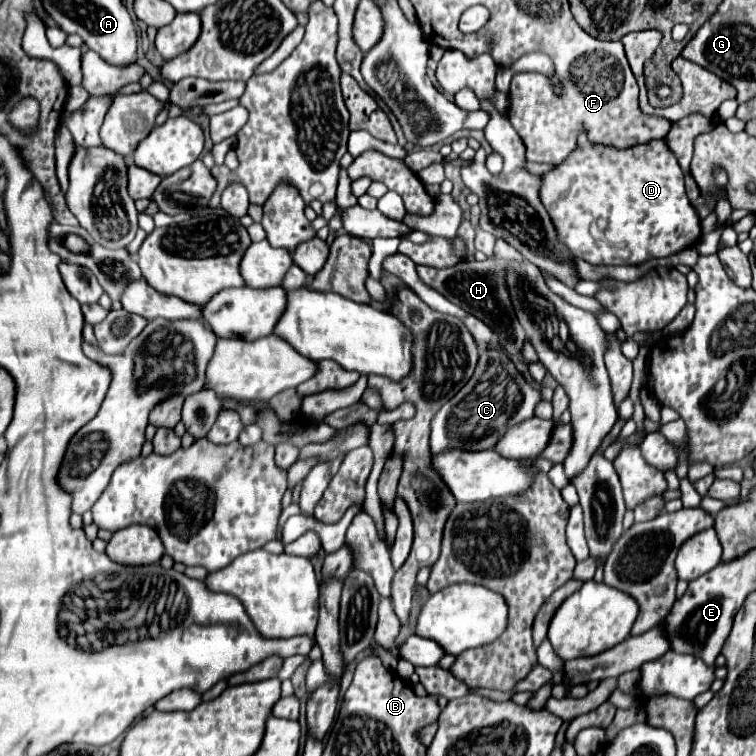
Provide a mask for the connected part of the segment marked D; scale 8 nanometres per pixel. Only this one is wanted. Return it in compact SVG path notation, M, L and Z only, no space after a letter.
M581 133L577 148L570 156L555 169L541 175L539 199L547 207L553 225L557 225L557 239L561 239L575 257L595 267L639 265L649 259L681 253L701 241L701 219L687 199L683 169L665 139L615 149L601 143L589 143L587 135Z

